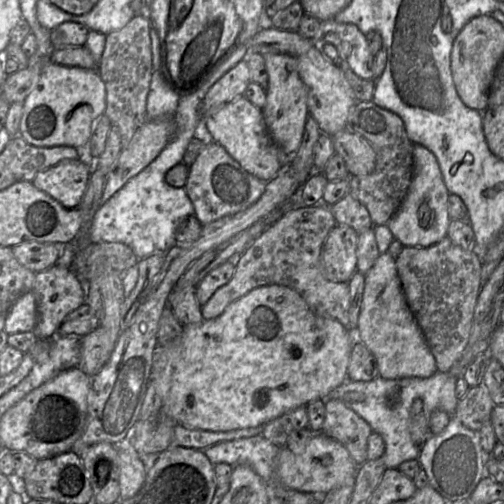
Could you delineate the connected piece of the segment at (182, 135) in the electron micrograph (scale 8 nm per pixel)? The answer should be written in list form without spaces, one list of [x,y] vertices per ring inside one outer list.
[[[248,44],[240,45],[216,67],[194,91],[180,95],[174,114],[176,132],[160,154],[140,173],[131,178],[110,199],[103,203],[92,219],[90,242],[121,242],[132,248],[139,260],[153,254],[165,254],[175,245],[175,228],[180,219],[194,215],[193,205],[185,188],[174,188],[165,181],[166,173],[182,163],[191,139],[201,131],[201,104],[209,88],[228,70],[249,55]]]

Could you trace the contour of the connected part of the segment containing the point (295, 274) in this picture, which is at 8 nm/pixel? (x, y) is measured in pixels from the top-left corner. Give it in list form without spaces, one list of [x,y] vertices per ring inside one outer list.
[[[331,206],[289,208],[270,225],[239,257],[231,280],[219,288],[201,306],[203,320],[220,316],[225,308],[250,291],[268,285],[282,285],[295,290],[317,316],[331,318],[349,327],[349,286],[331,282],[321,271],[320,253],[329,232],[337,225]]]

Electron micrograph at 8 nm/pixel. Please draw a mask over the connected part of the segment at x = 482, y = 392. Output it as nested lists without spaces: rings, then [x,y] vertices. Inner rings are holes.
[[[485,386],[470,387],[466,395],[458,401],[454,416],[474,431],[479,431],[487,422],[491,422],[491,412],[495,404]]]

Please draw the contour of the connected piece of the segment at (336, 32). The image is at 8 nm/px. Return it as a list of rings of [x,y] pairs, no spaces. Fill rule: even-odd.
[[[333,19],[321,21],[314,44],[334,45],[339,58],[348,63],[352,71],[363,79],[374,77],[374,55],[369,49],[366,35],[357,26],[338,23]]]

